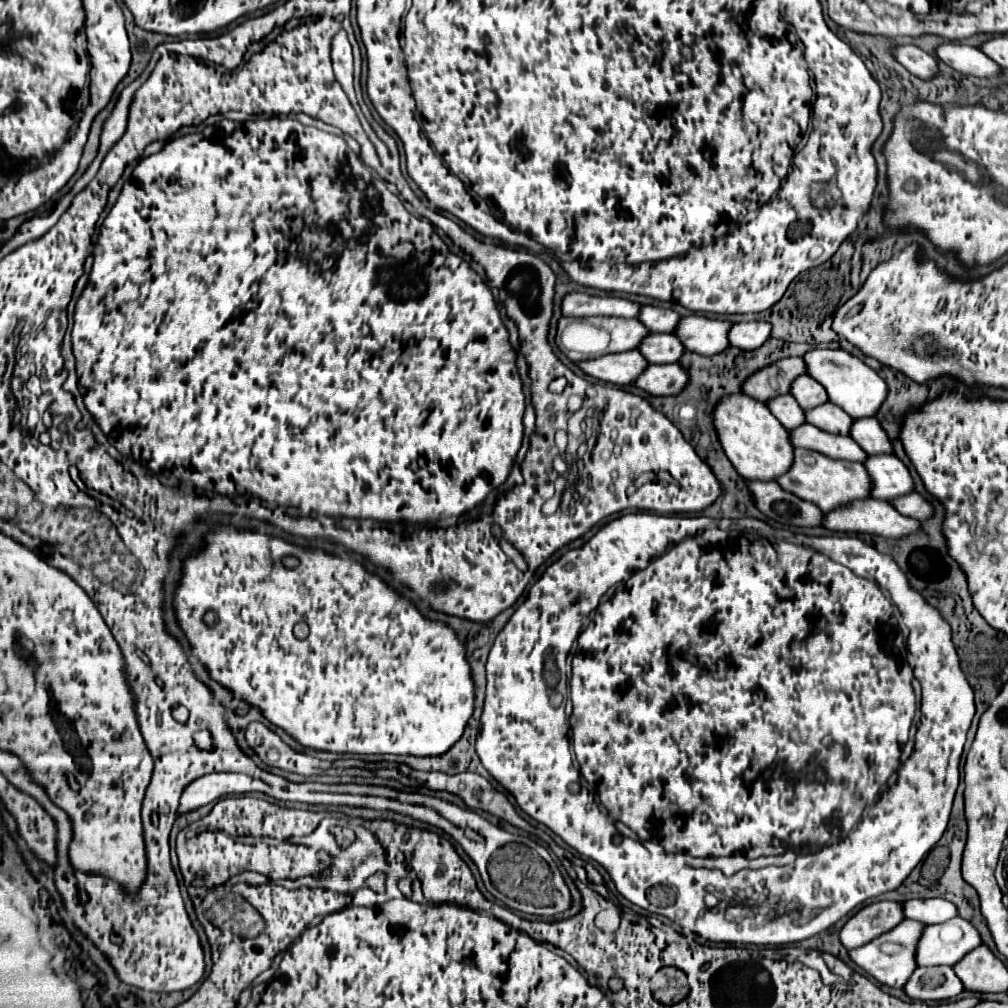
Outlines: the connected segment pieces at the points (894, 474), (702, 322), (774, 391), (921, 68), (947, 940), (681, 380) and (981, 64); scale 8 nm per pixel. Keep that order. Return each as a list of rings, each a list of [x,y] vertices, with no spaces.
[[[870,455],[864,467],[870,469],[868,473],[874,483],[872,497],[876,499],[892,501],[914,491],[914,479],[910,475],[910,469],[894,455]]]
[[[690,315],[690,317],[682,317],[676,329],[676,337],[684,343],[688,351],[710,357],[730,347],[730,341],[726,341],[726,333],[730,333],[730,325],[732,325],[730,321]]]
[[[788,357],[756,371],[744,383],[742,391],[762,403],[768,403],[778,395],[788,395],[794,377],[800,375],[806,375],[806,361],[802,361],[802,357]]]
[[[904,45],[894,49],[894,57],[916,77],[920,79],[932,79],[940,69],[938,69],[938,61],[928,55],[926,51],[918,49],[916,45]]]
[[[954,917],[952,921],[928,925],[924,929],[918,941],[916,961],[918,967],[956,965],[978,945],[982,945],[982,937],[976,927],[962,917]]]
[[[650,365],[634,385],[648,391],[650,395],[678,395],[688,385],[690,375],[682,365]]]
[[[946,43],[946,45],[940,45],[936,53],[946,65],[950,65],[952,69],[956,69],[958,73],[964,73],[964,75],[988,79],[988,77],[1000,75],[1000,71],[1002,71],[998,67],[998,63],[990,61],[990,57],[986,57],[986,53],[982,53],[978,47]]]

